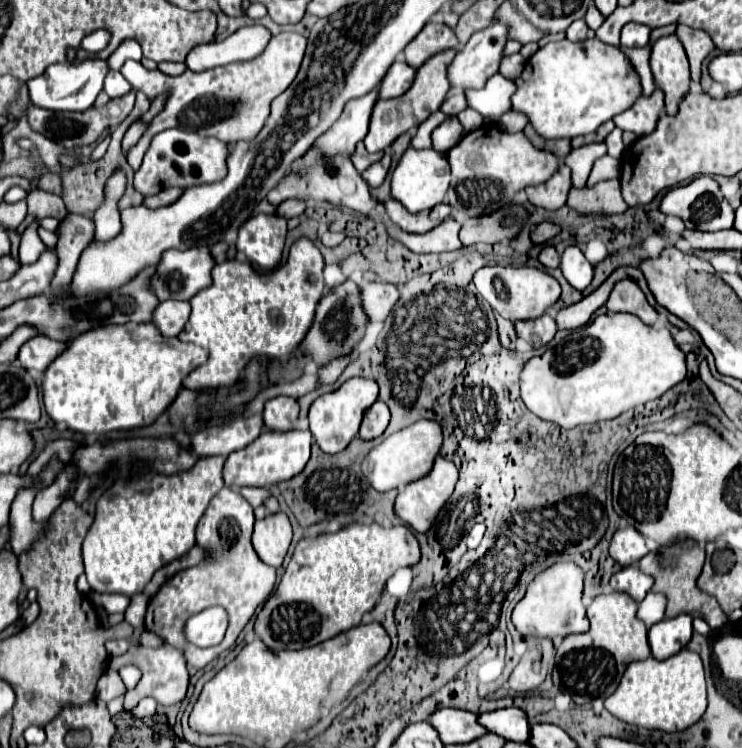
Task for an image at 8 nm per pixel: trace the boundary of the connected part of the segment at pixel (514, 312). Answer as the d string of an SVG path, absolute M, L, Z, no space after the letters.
M484 266L474 274L474 284L478 294L488 300L488 304L512 322L540 318L546 308L550 308L560 298L560 284L550 274L530 268L530 266Z

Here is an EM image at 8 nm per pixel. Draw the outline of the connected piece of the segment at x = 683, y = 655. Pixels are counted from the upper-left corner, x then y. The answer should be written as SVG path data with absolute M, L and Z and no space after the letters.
M684 648L668 660L656 660L650 656L646 660L632 662L622 676L620 686L606 698L604 706L612 716L626 724L662 732L686 730L706 712L706 680L702 660L696 652Z

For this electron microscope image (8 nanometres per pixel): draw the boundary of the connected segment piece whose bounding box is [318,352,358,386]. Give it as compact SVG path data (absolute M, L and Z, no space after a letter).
M354 352L352 356L348 356L348 358L340 358L340 360L334 360L330 366L326 366L326 368L322 368L318 374L320 374L320 380L322 380L322 384L326 384L326 386L330 386L330 384L334 384L336 380L338 380L338 376L342 374L342 370L348 366L348 362L350 360L354 360L358 356L358 352Z

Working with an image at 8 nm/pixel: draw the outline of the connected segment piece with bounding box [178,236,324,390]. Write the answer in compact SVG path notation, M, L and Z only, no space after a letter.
M304 236L292 244L288 262L284 262L282 266L266 274L258 274L258 270L254 270L250 262L226 260L222 264L216 264L212 270L212 278L214 278L212 286L208 286L206 290L200 290L190 300L192 304L190 320L186 322L184 330L178 334L182 342L208 342L208 350L210 350L210 358L206 360L206 364L190 372L188 378L184 380L184 386L188 390L232 386L252 356L266 354L272 358L288 358L290 354L294 354L294 350L298 348L298 344L302 342L302 338L306 336L310 328L316 304L324 290L322 268L324 268L324 258L318 246L310 238L304 238Z

